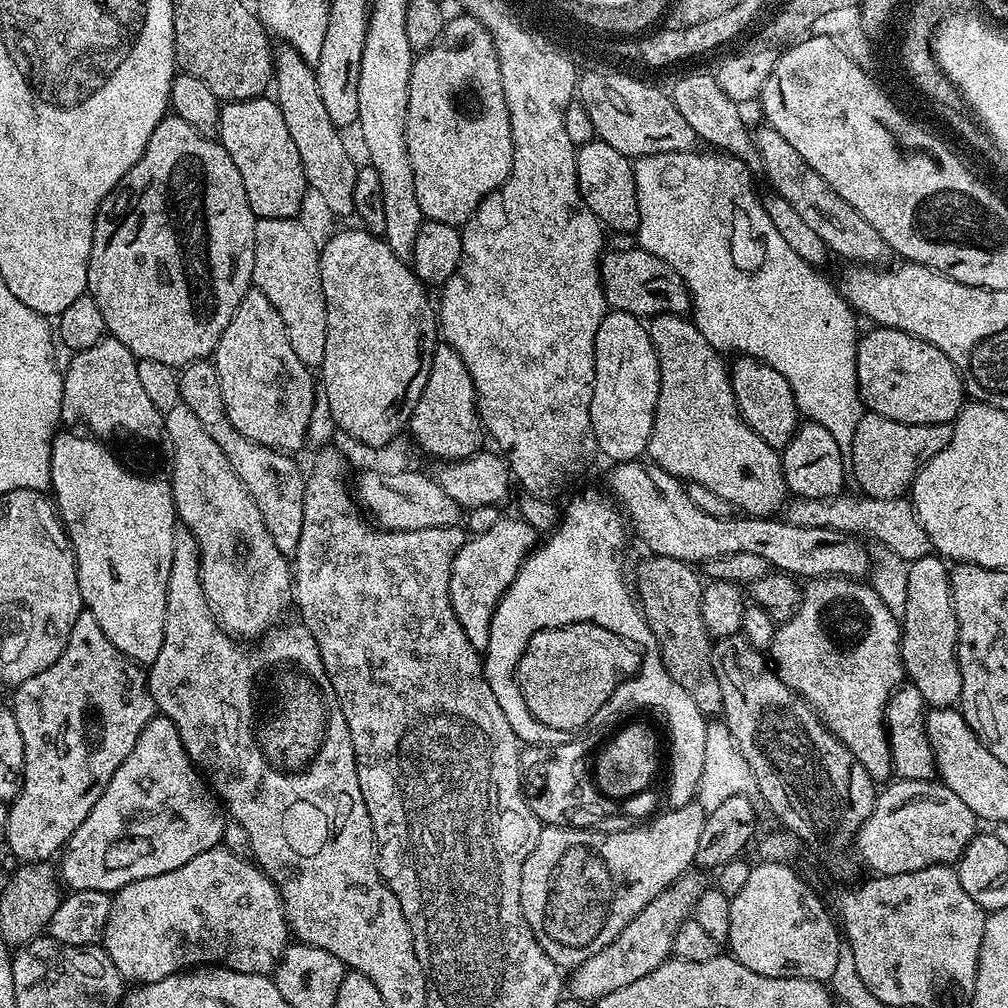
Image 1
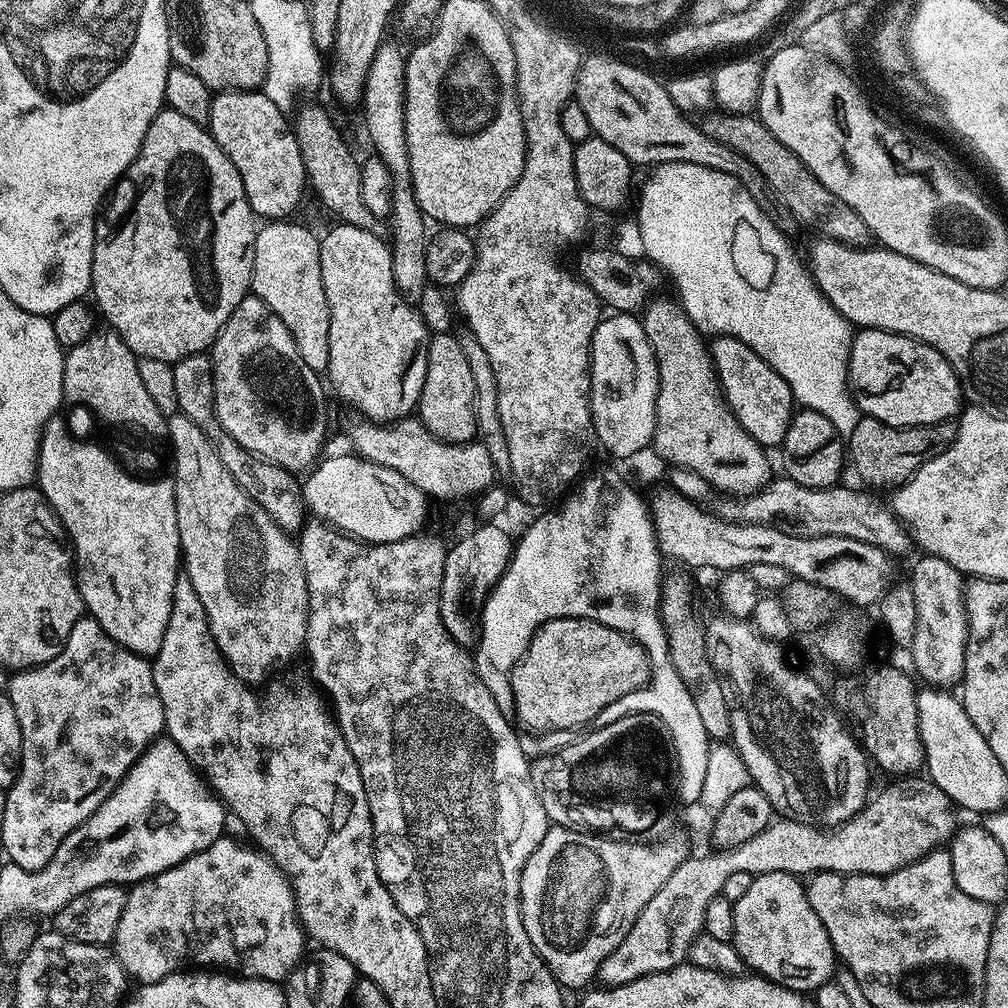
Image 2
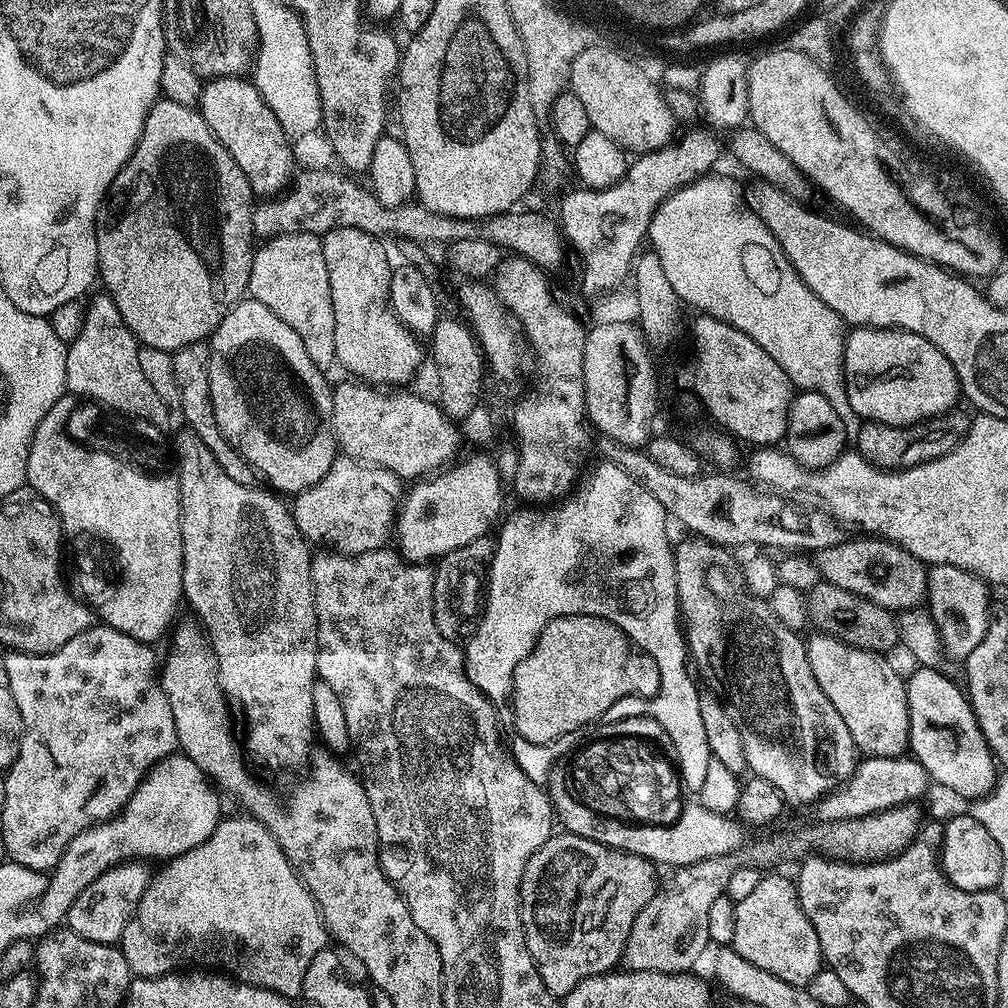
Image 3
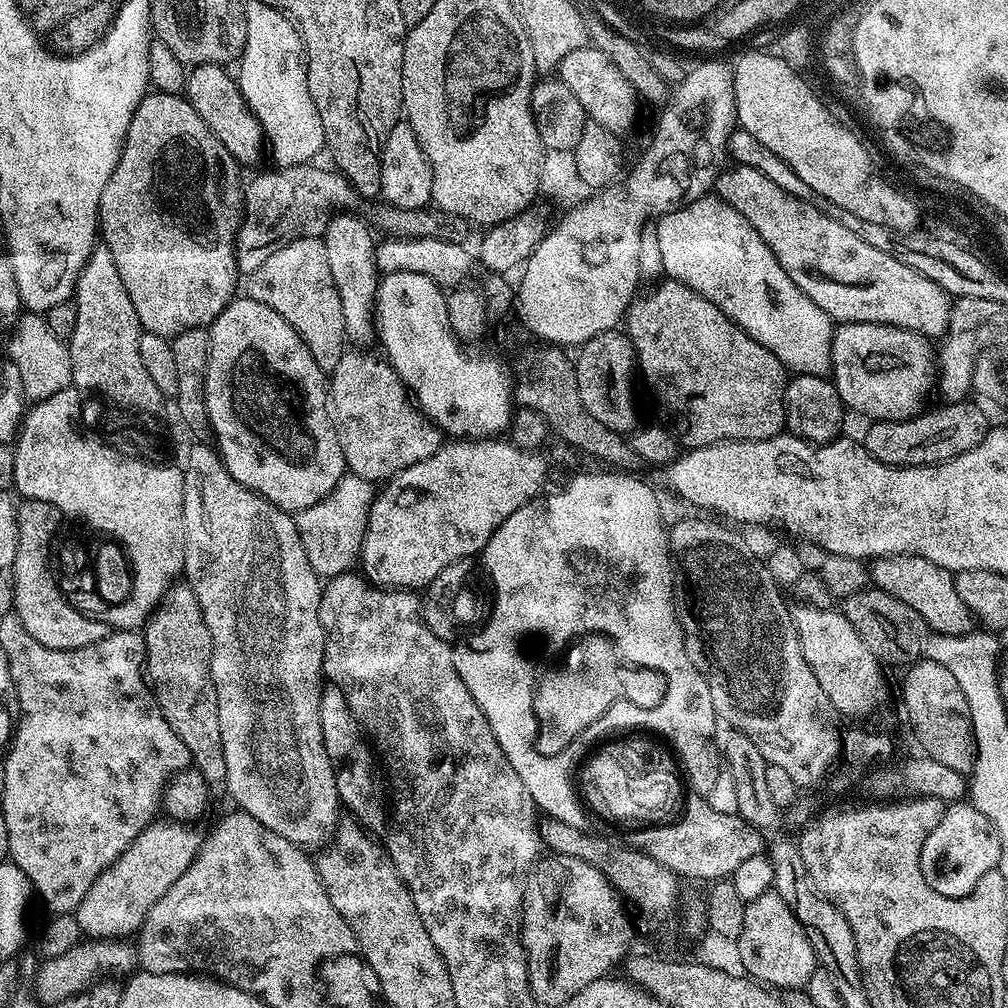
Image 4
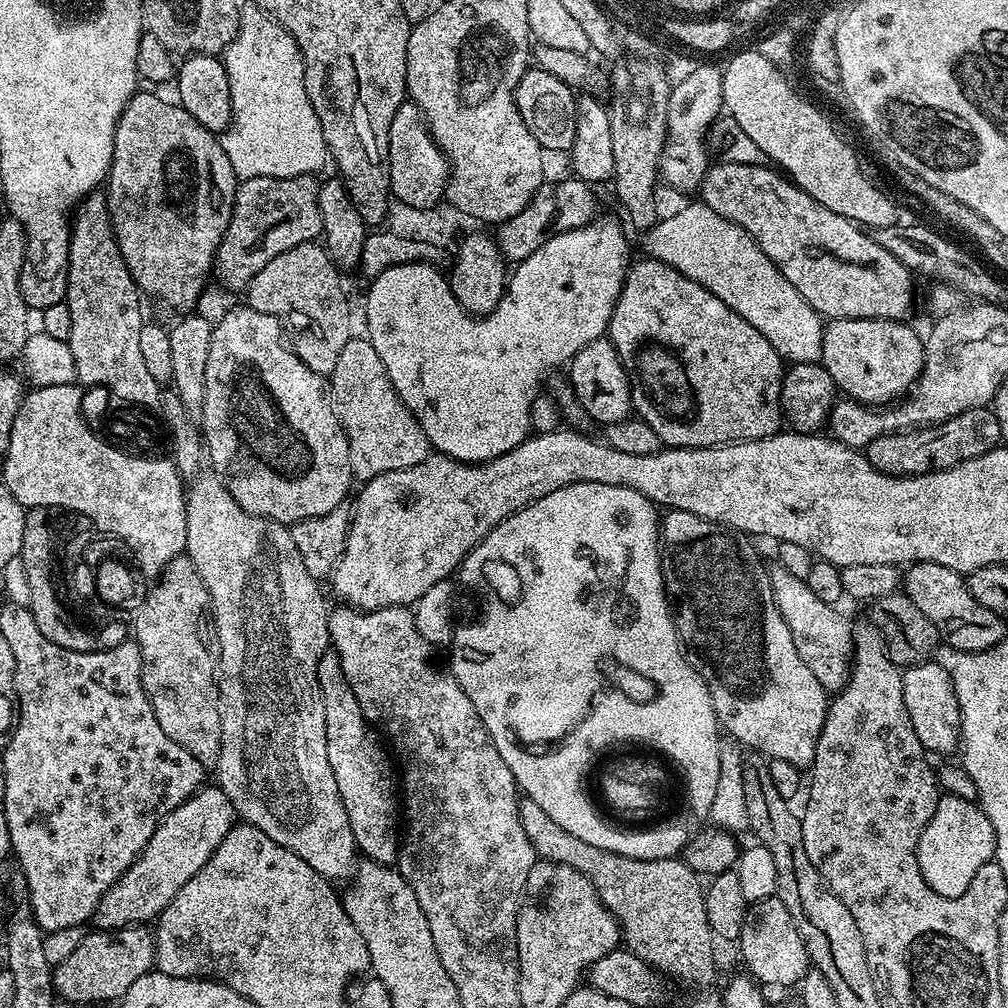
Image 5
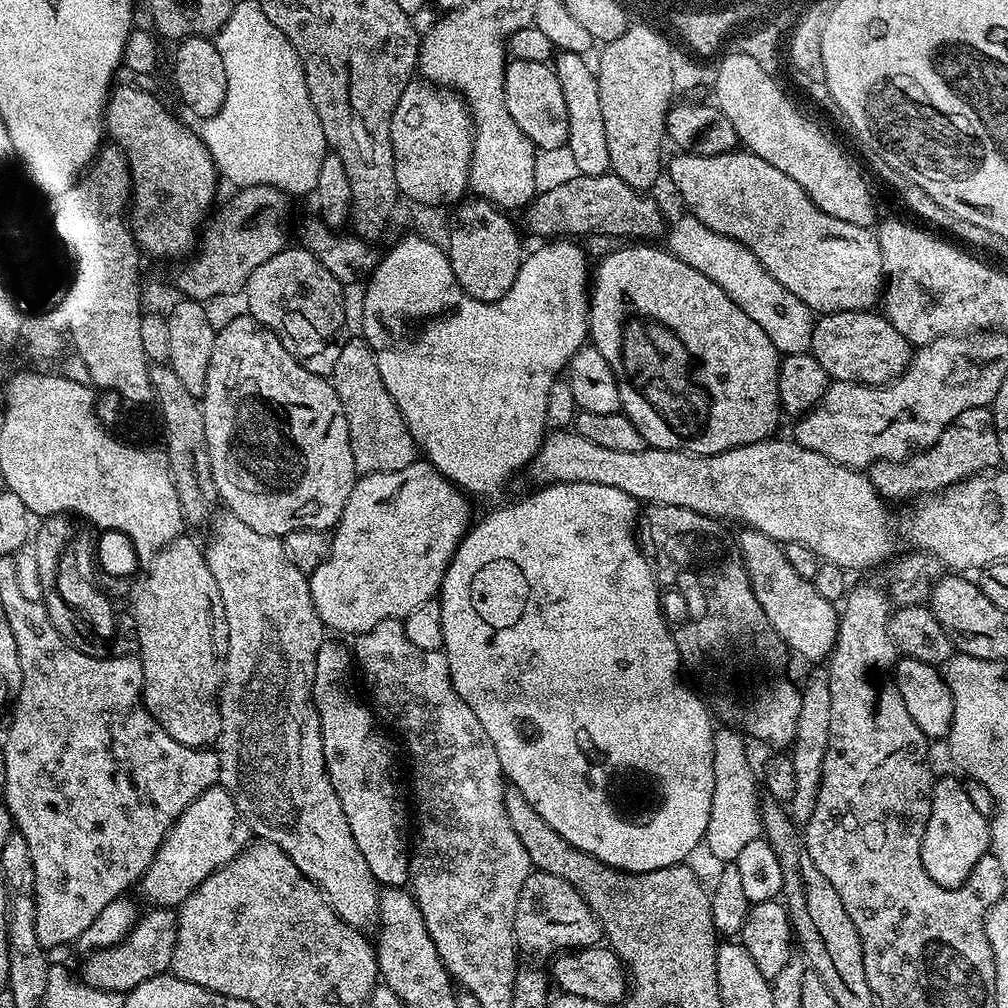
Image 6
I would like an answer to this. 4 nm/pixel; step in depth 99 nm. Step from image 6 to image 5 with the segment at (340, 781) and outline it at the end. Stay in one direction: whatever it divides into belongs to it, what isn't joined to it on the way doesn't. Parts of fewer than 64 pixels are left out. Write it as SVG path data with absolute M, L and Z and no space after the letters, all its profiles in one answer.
M334 650L325 652L318 662L316 684L326 710L326 754L330 758L330 770L334 770L334 782L338 782L338 794L342 794L342 806L346 806L346 818L359 855L375 864L395 865L402 836L398 831L398 784L392 781L393 761L386 748L384 753L381 737L362 714Z

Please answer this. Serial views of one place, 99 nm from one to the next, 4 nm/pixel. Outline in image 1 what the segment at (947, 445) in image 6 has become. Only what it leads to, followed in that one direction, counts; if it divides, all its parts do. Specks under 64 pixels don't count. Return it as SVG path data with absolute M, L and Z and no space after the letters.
M868 410L854 430L850 476L870 500L898 500L911 489L924 465L950 442L952 424L907 424Z

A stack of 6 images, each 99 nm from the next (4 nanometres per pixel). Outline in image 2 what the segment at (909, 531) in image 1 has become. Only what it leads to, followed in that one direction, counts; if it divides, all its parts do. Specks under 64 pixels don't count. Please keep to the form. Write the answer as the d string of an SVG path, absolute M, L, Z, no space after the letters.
M781 478L773 479L759 492L754 492L739 501L739 519L746 524L764 524L767 528L782 530L791 536L845 536L858 542L866 542L881 548L893 558L913 551L914 541L908 530L891 511L874 504L864 492L855 492L845 486L831 488L807 488L798 482Z

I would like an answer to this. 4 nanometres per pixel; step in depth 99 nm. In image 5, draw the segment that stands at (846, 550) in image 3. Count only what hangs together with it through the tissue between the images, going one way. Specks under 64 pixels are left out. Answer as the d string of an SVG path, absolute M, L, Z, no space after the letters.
M917 562L907 569L902 576L903 595L910 597L914 606L934 622L936 631L940 633L943 643L950 648L962 651L986 652L1001 640L1005 639L1005 617L982 606L970 594L968 581L963 575L950 570L941 564L925 564Z

